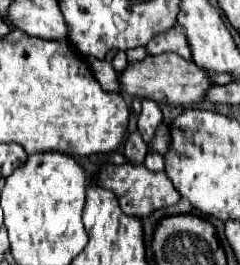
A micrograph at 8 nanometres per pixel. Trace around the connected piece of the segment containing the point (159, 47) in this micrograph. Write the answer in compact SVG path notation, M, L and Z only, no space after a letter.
M173 27L165 33L159 33L155 39L151 39L147 43L147 51L151 55L157 55L157 53L165 53L165 51L175 51L177 55L189 59L191 57L191 51L189 51L189 45L187 45L187 39L185 35L181 33L179 27Z

